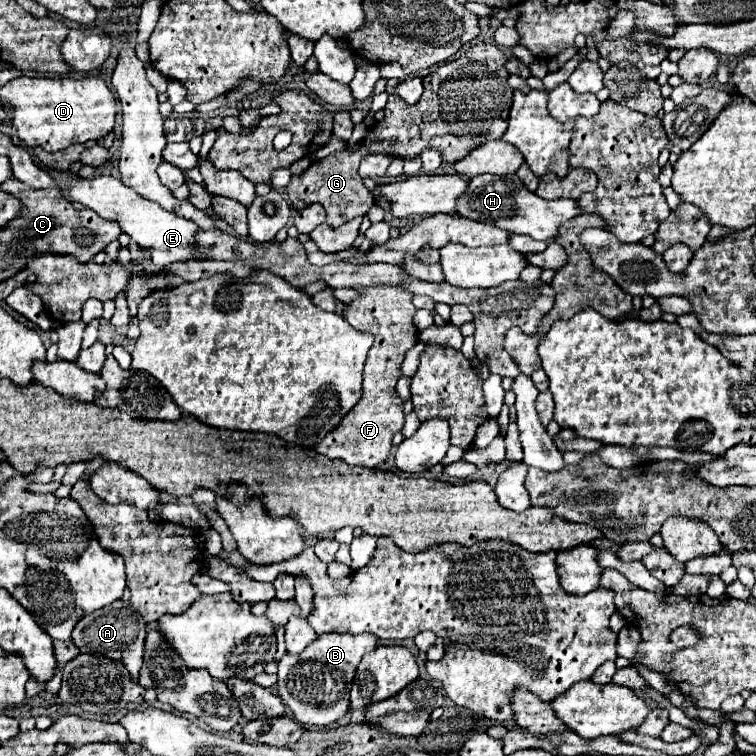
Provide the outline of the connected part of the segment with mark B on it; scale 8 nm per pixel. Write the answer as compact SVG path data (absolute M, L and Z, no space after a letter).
M321 634L313 644L309 644L309 648L305 648L305 652L293 656L293 654L285 654L283 660L279 662L279 672L277 672L277 696L283 700L283 704L293 712L295 720L301 726L329 726L335 720L339 720L341 716L347 714L349 710L349 690L351 690L351 682L357 670L357 664L361 662L361 658L377 648L377 638L369 636L369 634L357 634L357 636L349 636L349 634Z

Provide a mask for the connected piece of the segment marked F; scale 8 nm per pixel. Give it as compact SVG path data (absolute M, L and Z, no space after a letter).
M371 286L357 288L357 292L359 298L345 306L343 316L359 332L369 332L375 336L363 372L363 396L353 406L353 412L349 412L349 416L345 416L345 420L329 436L325 436L321 444L317 444L315 452L331 460L345 460L353 466L375 468L389 456L393 436L403 430L403 400L395 392L395 384L403 376L401 362L405 352L419 342L419 330L413 324L417 308L413 306L413 294L401 286Z

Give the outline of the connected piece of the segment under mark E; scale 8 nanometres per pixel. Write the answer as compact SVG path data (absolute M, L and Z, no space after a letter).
M97 176L97 178L75 178L71 186L71 200L81 202L83 206L97 212L103 220L113 220L121 226L125 234L131 236L135 244L141 248L153 250L157 254L155 266L165 268L173 262L187 262L187 260L203 260L205 254L197 250L197 232L201 230L195 222L185 220L183 216L163 210L159 204L139 196L133 188L125 186L119 178L113 176Z

